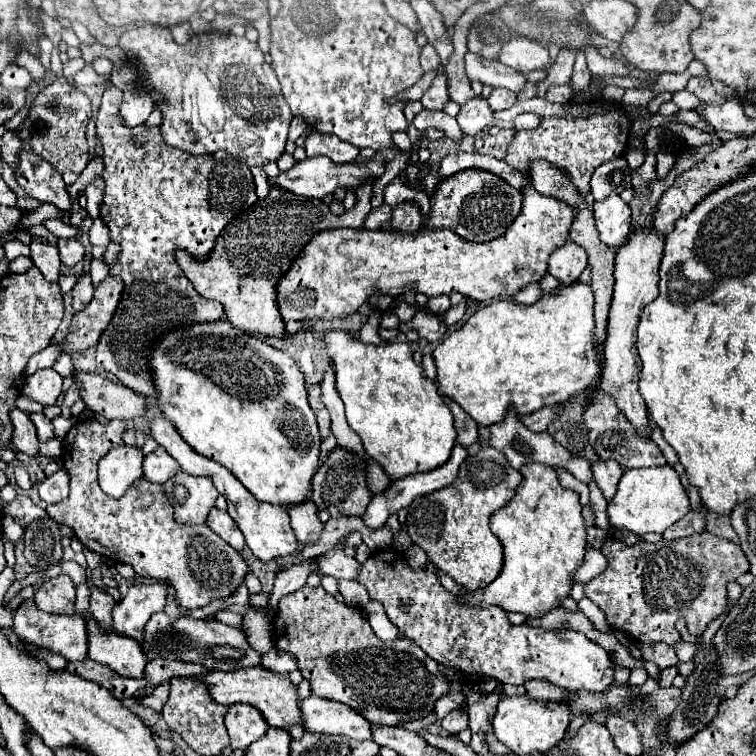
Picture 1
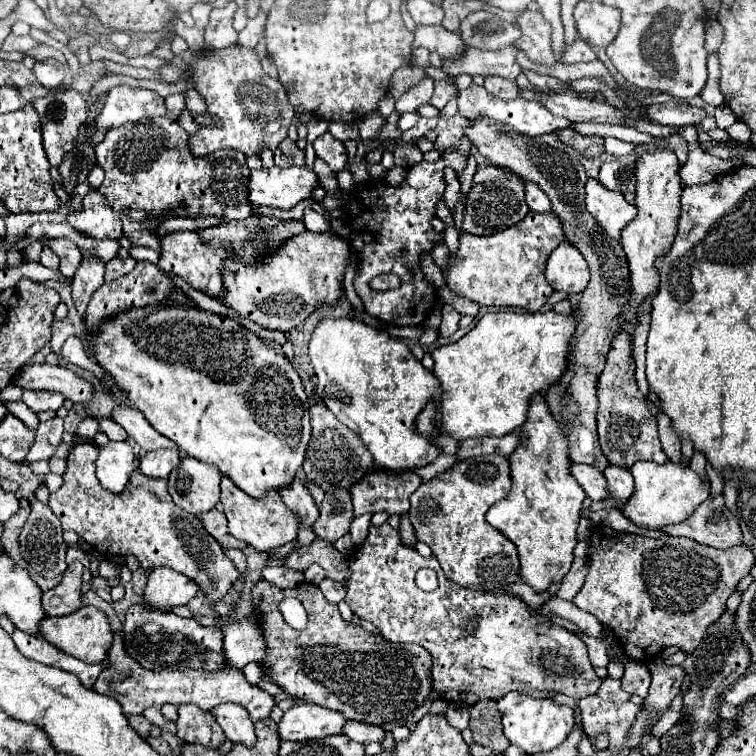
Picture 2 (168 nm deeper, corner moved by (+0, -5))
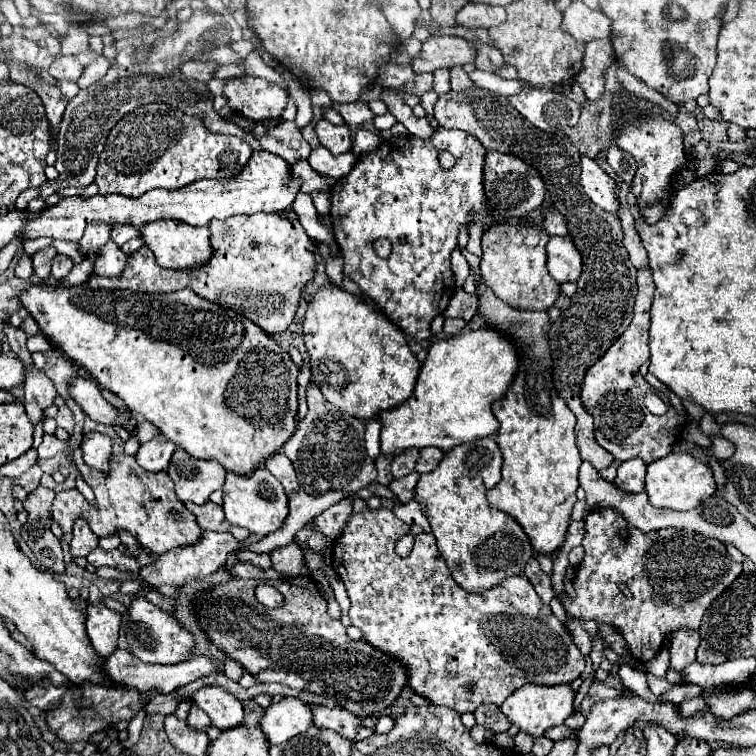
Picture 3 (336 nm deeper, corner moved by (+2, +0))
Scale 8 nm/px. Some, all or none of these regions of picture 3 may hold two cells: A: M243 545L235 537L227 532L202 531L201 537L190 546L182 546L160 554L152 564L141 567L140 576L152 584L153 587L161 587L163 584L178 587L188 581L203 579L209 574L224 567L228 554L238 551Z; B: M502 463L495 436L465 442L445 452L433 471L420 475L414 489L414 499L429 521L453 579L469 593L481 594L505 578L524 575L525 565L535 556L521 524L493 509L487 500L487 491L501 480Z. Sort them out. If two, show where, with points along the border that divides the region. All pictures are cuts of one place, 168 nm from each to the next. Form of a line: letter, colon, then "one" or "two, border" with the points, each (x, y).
A: one
B: one

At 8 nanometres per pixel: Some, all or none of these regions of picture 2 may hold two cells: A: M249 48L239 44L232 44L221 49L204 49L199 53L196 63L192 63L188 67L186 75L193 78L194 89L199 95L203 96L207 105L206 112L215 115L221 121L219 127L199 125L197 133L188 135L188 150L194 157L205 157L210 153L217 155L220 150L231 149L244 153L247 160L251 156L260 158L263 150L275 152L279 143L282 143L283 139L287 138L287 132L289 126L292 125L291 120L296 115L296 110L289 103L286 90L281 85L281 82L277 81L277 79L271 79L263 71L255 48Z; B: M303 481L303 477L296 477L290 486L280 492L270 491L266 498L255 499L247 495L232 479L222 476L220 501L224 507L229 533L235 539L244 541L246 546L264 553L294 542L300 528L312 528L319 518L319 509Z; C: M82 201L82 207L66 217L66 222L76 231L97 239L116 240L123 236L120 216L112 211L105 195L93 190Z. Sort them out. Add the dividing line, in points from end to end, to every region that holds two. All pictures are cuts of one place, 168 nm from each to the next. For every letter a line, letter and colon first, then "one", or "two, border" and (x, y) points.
A: one
B: two, border (280, 492), (282, 503), (295, 516), (300, 527)
C: one

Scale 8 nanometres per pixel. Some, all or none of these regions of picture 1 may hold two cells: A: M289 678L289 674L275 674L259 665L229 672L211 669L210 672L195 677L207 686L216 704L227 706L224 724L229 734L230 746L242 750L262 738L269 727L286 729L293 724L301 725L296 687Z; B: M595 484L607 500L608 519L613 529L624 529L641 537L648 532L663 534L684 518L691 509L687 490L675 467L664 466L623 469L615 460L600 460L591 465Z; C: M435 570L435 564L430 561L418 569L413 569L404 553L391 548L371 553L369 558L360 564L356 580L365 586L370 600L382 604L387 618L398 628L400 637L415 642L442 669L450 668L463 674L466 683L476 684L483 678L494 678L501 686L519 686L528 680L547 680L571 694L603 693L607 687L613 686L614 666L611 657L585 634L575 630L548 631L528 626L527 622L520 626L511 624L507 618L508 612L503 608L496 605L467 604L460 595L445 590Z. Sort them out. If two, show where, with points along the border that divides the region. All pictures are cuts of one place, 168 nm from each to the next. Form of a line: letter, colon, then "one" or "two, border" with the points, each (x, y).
A: two, border (227, 707), (231, 703), (249, 703), (258, 710), (270, 726)
B: two, border (625, 469), (617, 486), (610, 502)
C: one

